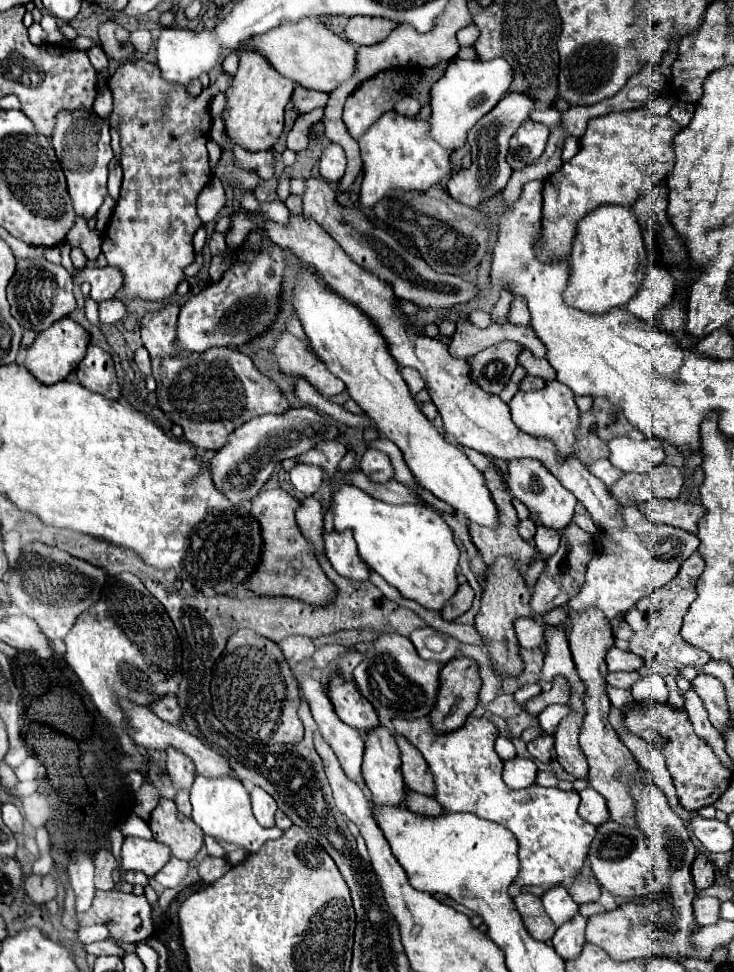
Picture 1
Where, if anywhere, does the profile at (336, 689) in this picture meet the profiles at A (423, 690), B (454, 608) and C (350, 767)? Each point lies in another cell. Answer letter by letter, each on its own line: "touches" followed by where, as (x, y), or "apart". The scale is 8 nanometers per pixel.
A: touches (367, 701)
B: apart
C: touches (339, 717)

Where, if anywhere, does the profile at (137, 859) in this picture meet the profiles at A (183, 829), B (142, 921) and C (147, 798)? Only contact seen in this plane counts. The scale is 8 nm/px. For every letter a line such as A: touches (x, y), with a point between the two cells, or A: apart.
A: touches (164, 844)
B: apart
C: apart

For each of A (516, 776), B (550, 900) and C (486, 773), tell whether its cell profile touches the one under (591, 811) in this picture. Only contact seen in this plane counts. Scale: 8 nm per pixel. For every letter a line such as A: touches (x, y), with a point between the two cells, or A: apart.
A: apart
B: apart
C: touches (580, 815)

